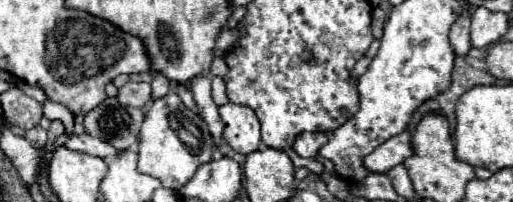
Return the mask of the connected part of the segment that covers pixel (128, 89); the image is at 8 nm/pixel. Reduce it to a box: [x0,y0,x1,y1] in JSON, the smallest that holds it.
[117,83,151,107]

